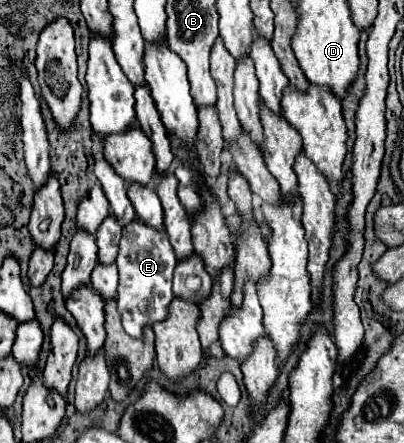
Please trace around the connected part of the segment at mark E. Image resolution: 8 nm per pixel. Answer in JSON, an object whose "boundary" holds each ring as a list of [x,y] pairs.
{"boundary":[[[134,222],[122,230],[120,254],[116,258],[120,284],[118,284],[118,312],[122,316],[122,326],[132,338],[142,338],[146,326],[158,324],[166,320],[172,294],[172,272],[176,268],[176,256],[168,242],[166,232],[158,232],[154,228],[144,226],[142,222]]]}

